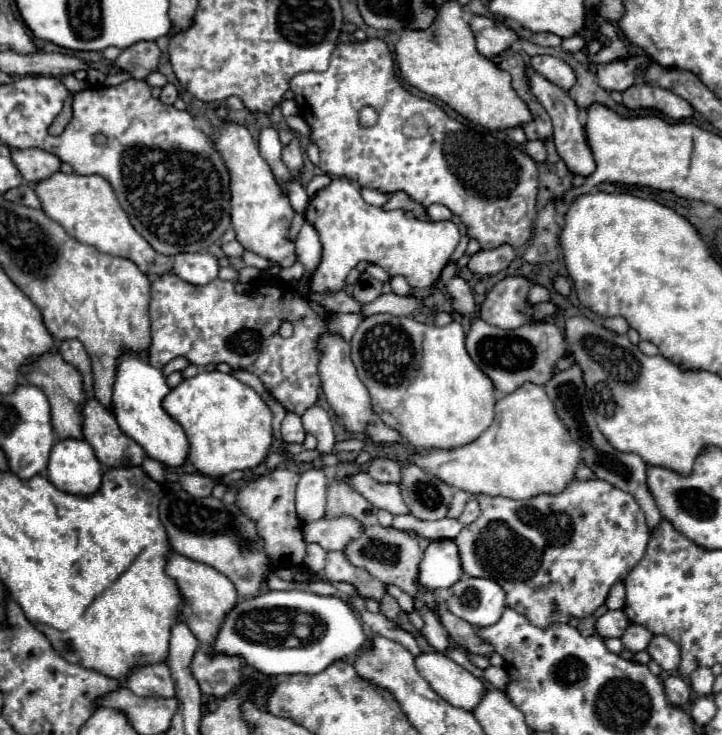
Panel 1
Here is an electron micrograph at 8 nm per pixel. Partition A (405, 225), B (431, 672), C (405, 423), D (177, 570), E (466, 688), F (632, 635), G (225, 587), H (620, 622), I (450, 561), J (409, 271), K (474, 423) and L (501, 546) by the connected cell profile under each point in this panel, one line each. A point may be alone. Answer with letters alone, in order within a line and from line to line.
A J
B E
C K
D G
F
H
I
L

